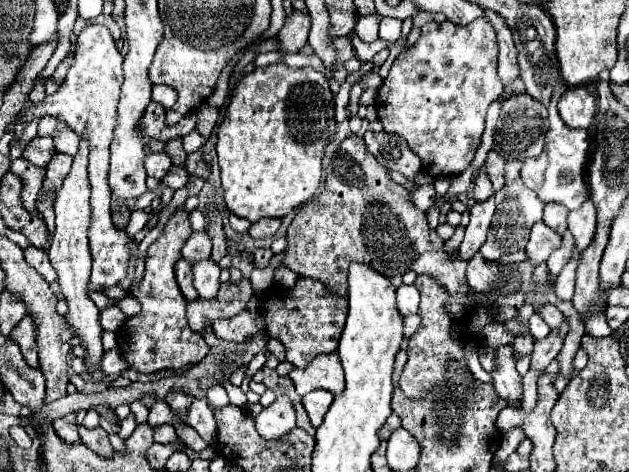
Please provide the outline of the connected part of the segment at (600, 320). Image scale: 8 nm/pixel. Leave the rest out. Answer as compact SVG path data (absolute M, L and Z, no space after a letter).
M604 312L592 314L592 316L586 318L586 332L588 332L590 336L598 336L598 338L610 336L610 334L612 334L612 330L610 330L610 326L608 326Z

